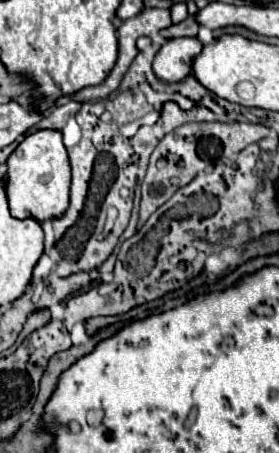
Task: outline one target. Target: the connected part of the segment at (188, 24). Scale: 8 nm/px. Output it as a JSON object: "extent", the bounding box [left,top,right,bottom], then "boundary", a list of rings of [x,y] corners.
{"extent":[160,16,198,38],"boundary":[[[188,16],[180,24],[170,24],[160,34],[164,38],[176,38],[176,36],[196,36],[196,32],[198,32],[198,24],[196,24],[196,20],[192,16]]]}

